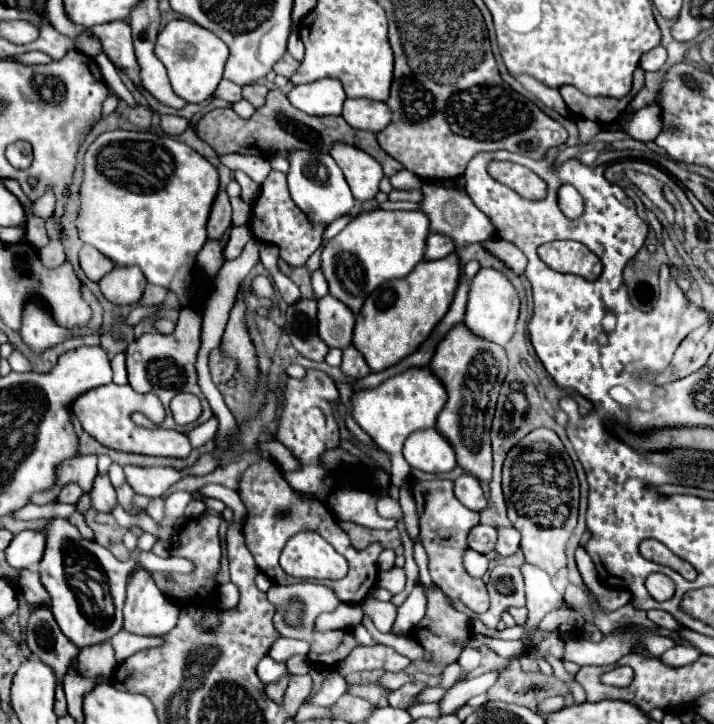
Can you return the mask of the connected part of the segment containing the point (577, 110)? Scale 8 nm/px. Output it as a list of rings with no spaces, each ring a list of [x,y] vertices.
[[[637,69],[637,87],[631,89],[629,95],[625,95],[623,99],[607,99],[607,97],[587,97],[583,95],[579,89],[572,85],[564,85],[559,91],[568,107],[572,107],[574,114],[580,117],[591,119],[595,123],[607,125],[617,121],[625,107],[631,103],[631,99],[643,89],[643,69]]]

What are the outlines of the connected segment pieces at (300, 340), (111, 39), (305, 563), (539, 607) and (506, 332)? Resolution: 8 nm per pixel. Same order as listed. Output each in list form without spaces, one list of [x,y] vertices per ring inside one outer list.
[[[299,299],[297,303],[287,307],[287,325],[285,331],[293,343],[293,347],[311,361],[323,361],[329,347],[317,337],[317,301],[315,299]]]
[[[111,21],[103,25],[95,25],[93,35],[101,41],[103,51],[113,61],[113,65],[123,71],[137,87],[141,87],[139,65],[131,45],[131,27],[127,21]]]
[[[299,533],[281,553],[281,567],[297,579],[338,580],[348,572],[346,559],[317,533]]]
[[[523,561],[519,565],[523,579],[525,579],[525,595],[527,595],[527,609],[529,609],[529,621],[525,627],[537,627],[537,623],[549,613],[561,607],[563,595],[553,587],[551,577],[537,569],[535,565],[529,565]]]
[[[481,269],[469,287],[467,311],[465,311],[465,319],[463,319],[467,329],[485,341],[493,341],[497,345],[507,345],[515,333],[517,317],[519,317],[519,297],[517,297],[517,291],[511,285],[511,281],[495,269]]]

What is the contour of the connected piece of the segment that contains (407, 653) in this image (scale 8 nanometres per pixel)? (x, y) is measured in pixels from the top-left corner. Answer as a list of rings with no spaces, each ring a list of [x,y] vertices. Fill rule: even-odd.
[[[367,615],[363,616],[361,624],[368,630],[376,642],[394,648],[398,653],[401,653],[401,655],[405,657],[409,657],[409,659],[425,659],[423,647],[419,647],[419,643],[417,643],[413,637],[381,633],[376,629]]]

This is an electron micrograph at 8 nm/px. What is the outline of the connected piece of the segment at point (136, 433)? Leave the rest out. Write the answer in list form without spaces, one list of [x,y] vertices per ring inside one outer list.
[[[103,385],[83,393],[73,403],[73,413],[81,421],[83,429],[93,435],[101,445],[107,449],[115,449],[121,453],[137,453],[137,455],[151,455],[151,457],[171,457],[171,459],[185,459],[191,453],[191,445],[187,435],[167,429],[143,429],[131,421],[131,413],[143,413],[151,421],[163,421],[165,409],[161,401],[151,393],[137,393],[129,385]]]

